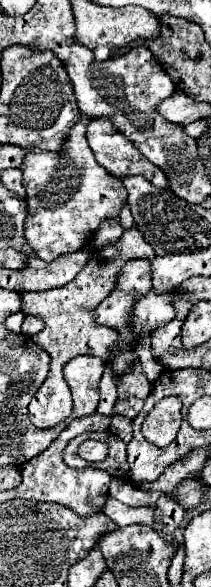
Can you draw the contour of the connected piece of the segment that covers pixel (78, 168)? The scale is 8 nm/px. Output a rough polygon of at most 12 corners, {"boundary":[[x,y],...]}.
{"boundary":[[90,117],[66,151],[26,151],[26,241],[80,251],[128,191],[96,163]]}

